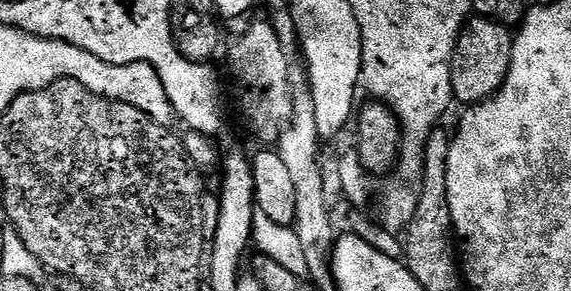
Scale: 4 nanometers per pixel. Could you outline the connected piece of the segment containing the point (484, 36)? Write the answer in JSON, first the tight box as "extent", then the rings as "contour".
{"extent":[452,16,514,106],"contour":[[[473,16],[456,40],[452,56],[452,96],[461,106],[479,105],[493,97],[504,86],[512,62],[514,33],[509,26],[499,25],[485,17]]]}

